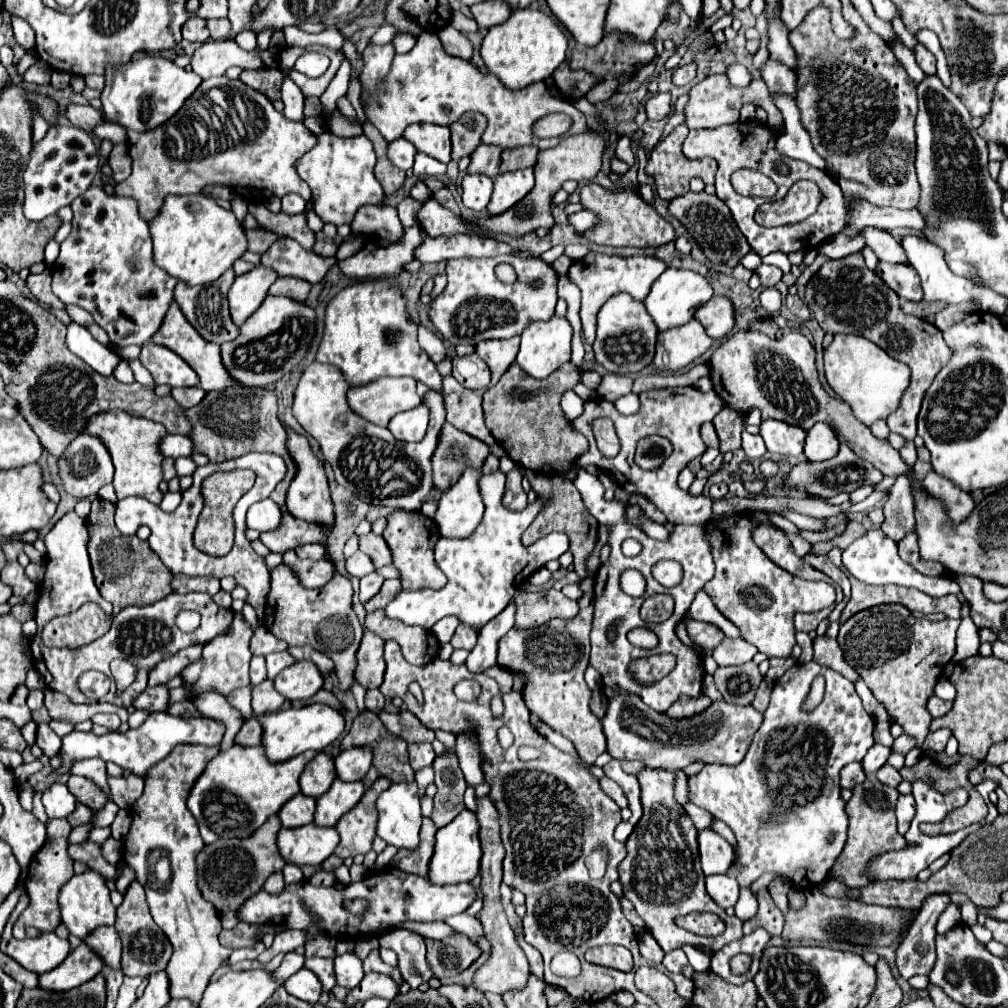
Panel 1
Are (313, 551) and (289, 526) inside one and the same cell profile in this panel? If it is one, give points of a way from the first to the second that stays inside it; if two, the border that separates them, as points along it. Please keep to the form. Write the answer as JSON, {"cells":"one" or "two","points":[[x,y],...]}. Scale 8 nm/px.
{"cells":"two","points":[[295,549],[298,546],[309,543],[326,544]]}

